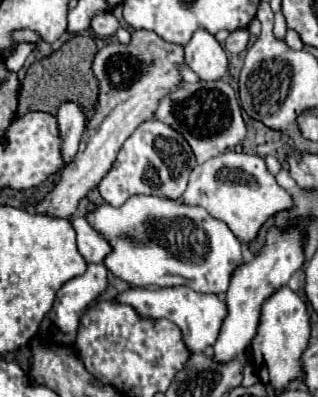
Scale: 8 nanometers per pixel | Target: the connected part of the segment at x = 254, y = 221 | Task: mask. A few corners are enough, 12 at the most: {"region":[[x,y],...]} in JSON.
{"region":[[260,155],[196,165],[182,201],[252,243],[294,207]]}

